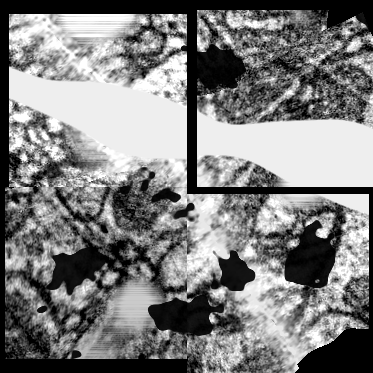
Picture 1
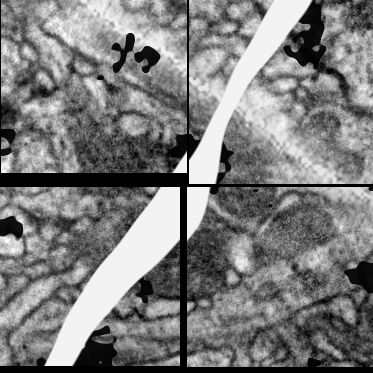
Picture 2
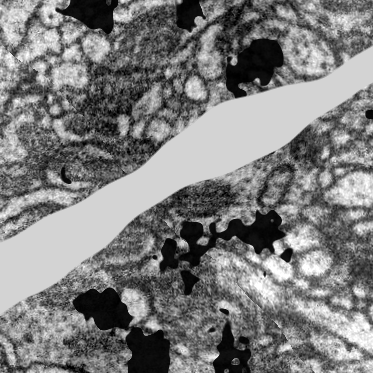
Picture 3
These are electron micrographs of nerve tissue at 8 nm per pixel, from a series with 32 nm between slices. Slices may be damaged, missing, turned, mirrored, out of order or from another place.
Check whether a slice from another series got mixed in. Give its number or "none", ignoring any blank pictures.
none

